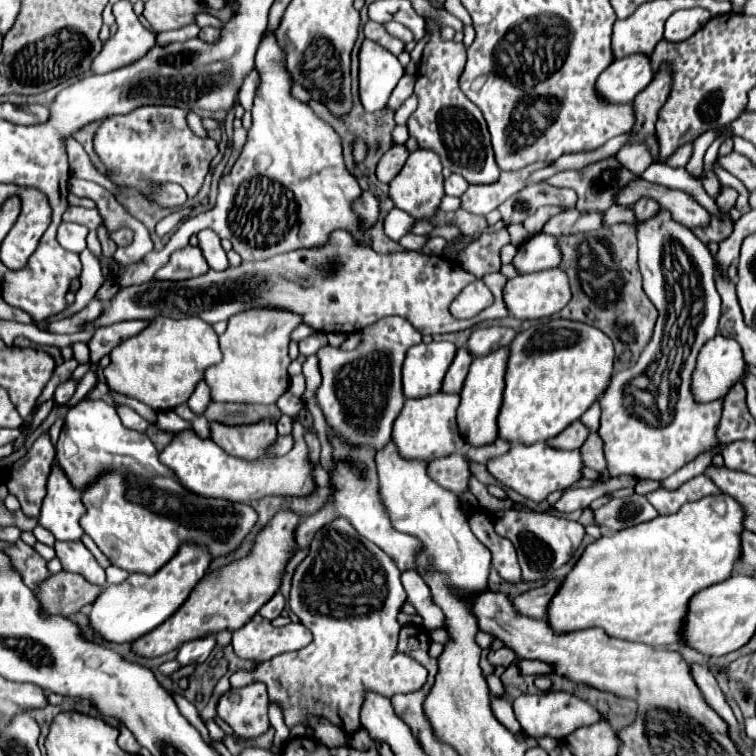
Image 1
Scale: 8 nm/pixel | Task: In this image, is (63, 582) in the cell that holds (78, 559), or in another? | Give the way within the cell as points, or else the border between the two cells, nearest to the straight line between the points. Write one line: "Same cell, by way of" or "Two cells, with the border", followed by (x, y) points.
Two cells, with the border (62, 571), (80, 574), (85, 580), (90, 581), (91, 584), (98, 586), (101, 590)

